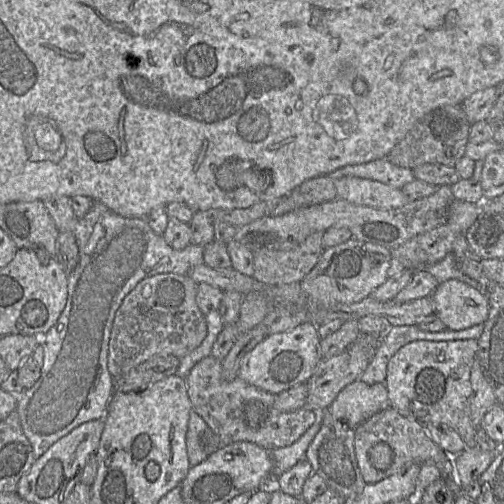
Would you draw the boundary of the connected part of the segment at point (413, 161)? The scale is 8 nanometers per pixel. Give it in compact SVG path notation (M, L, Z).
M461 104L441 106L419 120L393 147L385 159L396 166L409 169L427 163L440 163L455 167L457 161L465 155L470 128L471 124Z

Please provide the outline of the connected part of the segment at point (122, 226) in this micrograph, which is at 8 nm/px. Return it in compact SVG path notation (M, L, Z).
M93 201L92 206L87 212L87 214L83 218L78 219L73 234L76 238L76 243L78 245L79 262L72 272L67 273L68 295L65 307L55 324L48 330L46 334L41 337L41 342L44 348L44 363L41 368L41 375L39 379L31 388L29 388L28 390L24 390L22 394L18 396L17 399L16 411L20 419L22 430L25 436L28 438L29 442L31 443L34 459L38 459L39 457L41 457L49 449L50 446L52 446L57 440L59 440L63 436L67 435L71 430L73 430L77 426L88 421L105 418L109 401L114 393L114 379L109 373L107 367L109 338L115 313L120 307L125 296L135 288L138 282L140 282L146 277L170 272L180 275L188 275L188 273L195 266L204 264L204 245L195 245L190 243L182 250L175 250L165 242L164 237L162 235L156 234L150 228L147 218L127 218L120 216L111 211L109 208L107 208L103 203L98 201Z

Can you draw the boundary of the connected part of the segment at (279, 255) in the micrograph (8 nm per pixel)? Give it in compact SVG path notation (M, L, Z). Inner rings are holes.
M316 232L308 236L299 246L290 250L259 250L253 253L253 277L271 286L300 282L317 264L323 251L324 232Z

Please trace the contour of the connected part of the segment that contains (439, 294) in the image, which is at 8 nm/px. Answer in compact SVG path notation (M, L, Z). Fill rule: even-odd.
M460 280L439 283L430 297L434 314L445 324L446 330L463 330L484 324L488 318L487 296Z

